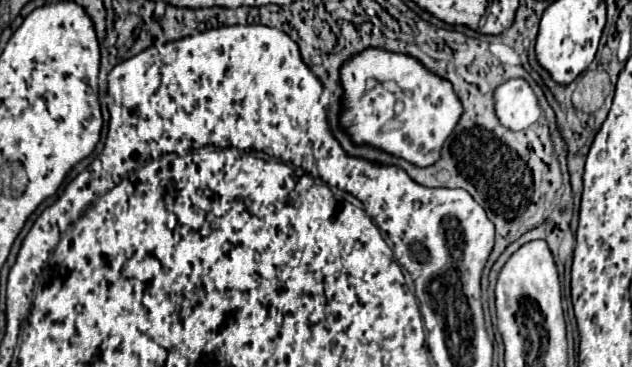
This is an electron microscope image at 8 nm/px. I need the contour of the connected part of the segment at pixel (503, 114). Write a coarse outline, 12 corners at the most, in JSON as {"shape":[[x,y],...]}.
{"shape":[[525,80],[493,90],[493,106],[507,130],[523,130],[541,116]]}

